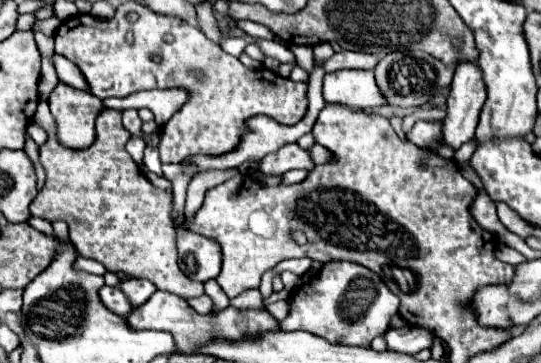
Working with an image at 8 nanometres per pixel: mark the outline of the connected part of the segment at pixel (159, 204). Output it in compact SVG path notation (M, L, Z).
M40 101L34 123L46 129L48 141L40 147L40 161L46 169L46 185L30 205L34 217L64 219L70 227L70 239L76 247L76 253L106 253L106 269L114 273L124 273L130 279L150 279L158 289L170 291L182 299L204 295L204 285L190 281L178 267L176 243L174 243L174 223L172 223L172 193L154 187L142 169L126 153L124 145L130 139L130 133L122 125L122 113L114 109L104 109L96 119L96 141L84 151L72 151L58 143L54 117L46 101Z

